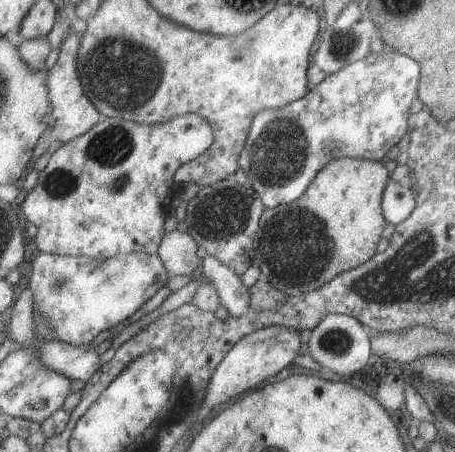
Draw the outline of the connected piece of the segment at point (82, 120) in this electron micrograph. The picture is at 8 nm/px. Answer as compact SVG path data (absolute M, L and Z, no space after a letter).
M73 31L64 39L59 58L53 68L49 69L48 89L51 90L51 101L55 108L54 113L52 113L52 123L48 125L47 132L44 133L36 146L34 161L40 159L52 143L62 142L65 144L75 140L76 137L83 136L84 133L90 131L94 125L99 124L105 118L91 97L87 97L82 79L80 79L78 55L80 55L80 45L82 45L81 36L80 33Z

